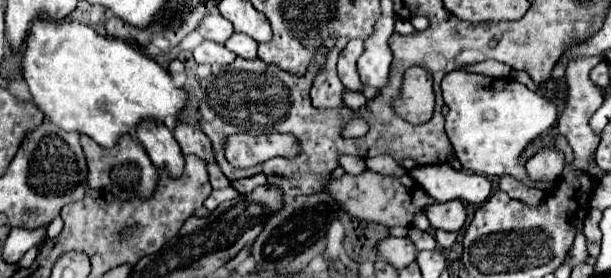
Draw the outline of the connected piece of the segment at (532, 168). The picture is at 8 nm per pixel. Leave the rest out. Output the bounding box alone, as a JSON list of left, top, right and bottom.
[525,147,565,181]

